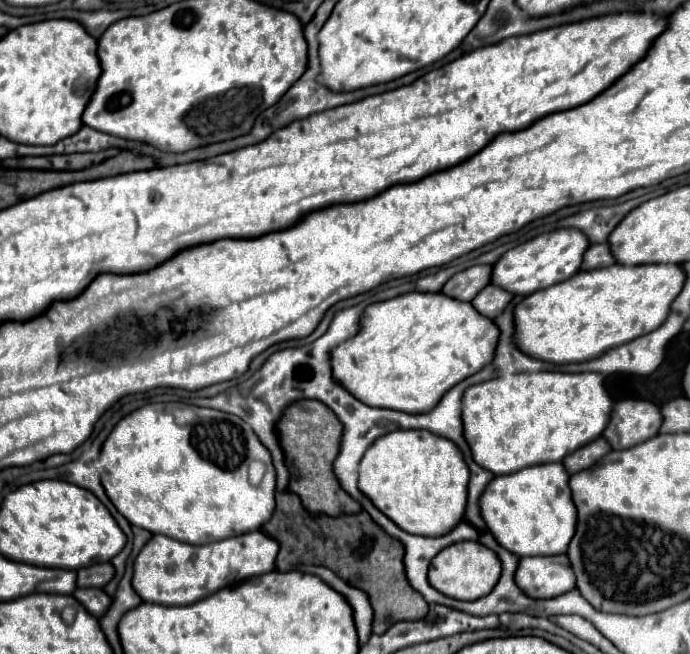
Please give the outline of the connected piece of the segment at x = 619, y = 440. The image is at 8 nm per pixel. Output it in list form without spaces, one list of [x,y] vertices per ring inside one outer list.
[[[623,398],[615,402],[603,436],[609,440],[613,450],[625,450],[653,438],[661,424],[663,416],[659,414],[657,404],[649,400]]]

